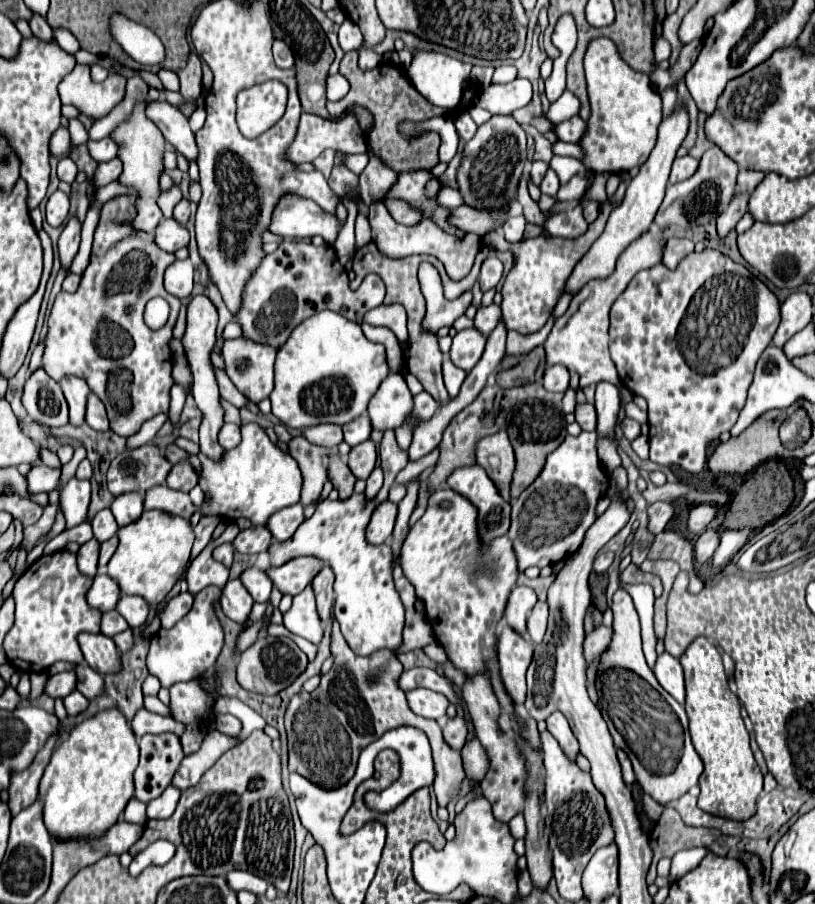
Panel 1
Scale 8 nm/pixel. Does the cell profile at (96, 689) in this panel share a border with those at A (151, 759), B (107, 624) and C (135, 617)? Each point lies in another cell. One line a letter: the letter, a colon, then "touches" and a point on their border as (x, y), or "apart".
A: apart
B: apart
C: apart

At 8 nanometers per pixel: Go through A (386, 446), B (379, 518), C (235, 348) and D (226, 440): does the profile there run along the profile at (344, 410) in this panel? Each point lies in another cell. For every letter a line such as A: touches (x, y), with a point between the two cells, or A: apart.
A: apart
B: apart
C: touches (274, 374)
D: apart

